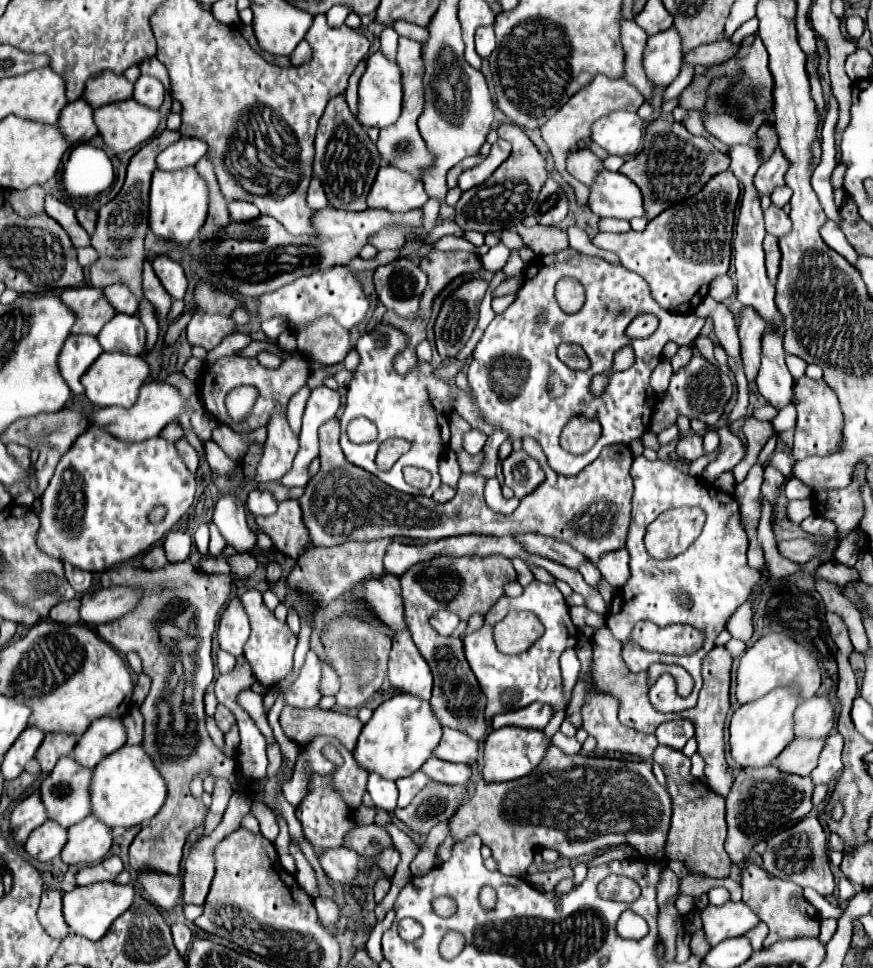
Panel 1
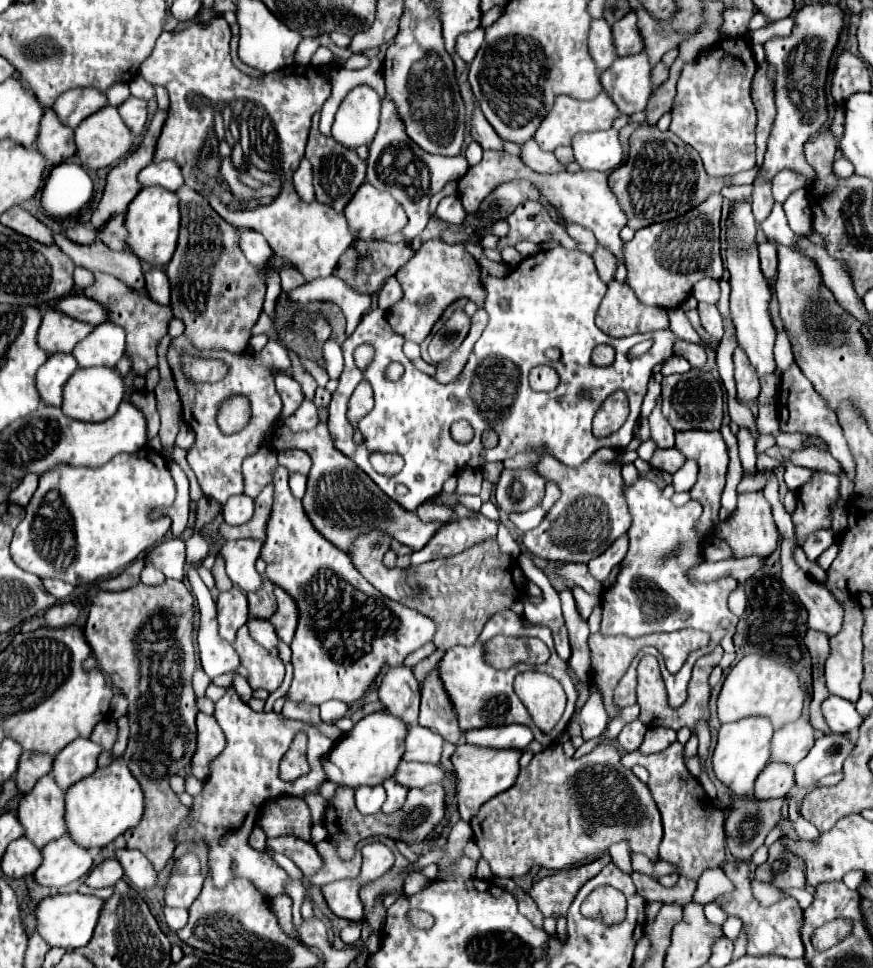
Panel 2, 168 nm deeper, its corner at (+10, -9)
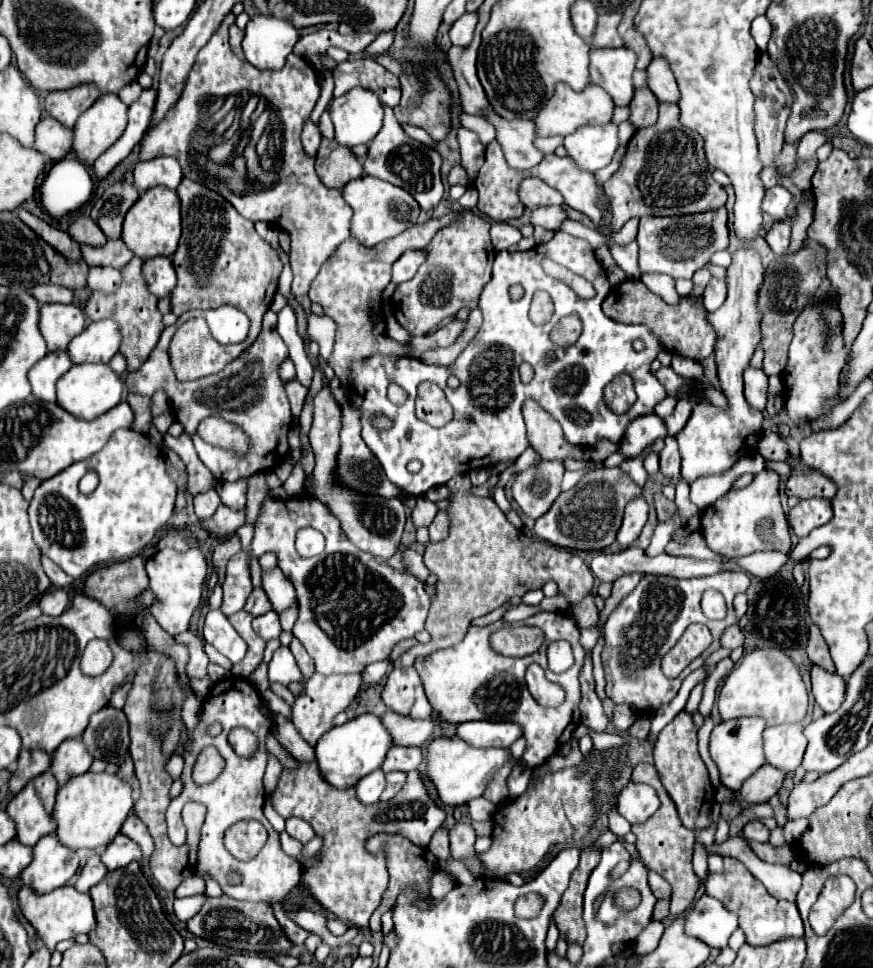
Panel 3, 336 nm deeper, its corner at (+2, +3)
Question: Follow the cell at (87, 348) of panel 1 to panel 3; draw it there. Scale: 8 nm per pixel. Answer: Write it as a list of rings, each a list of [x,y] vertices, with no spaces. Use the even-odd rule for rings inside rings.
[[[52,351],[28,373],[32,395],[42,397],[42,401],[56,401],[56,381],[72,367],[68,351]]]

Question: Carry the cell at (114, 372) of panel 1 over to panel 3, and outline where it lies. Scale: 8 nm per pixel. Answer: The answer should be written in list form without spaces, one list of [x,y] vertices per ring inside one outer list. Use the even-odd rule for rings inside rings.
[[[98,363],[74,365],[68,373],[64,373],[62,381],[58,381],[58,405],[62,405],[62,409],[66,409],[68,413],[74,413],[74,417],[94,419],[120,403],[122,389],[124,383],[120,375],[112,371],[110,365],[98,365]]]

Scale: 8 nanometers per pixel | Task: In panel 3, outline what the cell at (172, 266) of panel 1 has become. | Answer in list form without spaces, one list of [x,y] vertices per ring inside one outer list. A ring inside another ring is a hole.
[[[152,257],[144,263],[146,281],[150,291],[158,297],[168,297],[176,287],[176,273],[170,257]]]

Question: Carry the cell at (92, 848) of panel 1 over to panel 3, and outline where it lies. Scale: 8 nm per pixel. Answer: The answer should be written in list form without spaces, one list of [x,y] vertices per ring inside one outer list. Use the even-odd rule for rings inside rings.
[[[50,833],[42,837],[38,845],[34,845],[34,859],[22,871],[22,881],[36,893],[48,893],[66,885],[78,867],[78,853],[62,845],[56,833]]]

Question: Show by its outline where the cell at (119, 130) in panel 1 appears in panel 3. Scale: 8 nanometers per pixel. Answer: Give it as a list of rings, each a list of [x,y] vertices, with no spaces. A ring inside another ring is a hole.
[[[106,93],[76,121],[72,147],[82,163],[94,165],[94,161],[120,139],[128,123],[126,113],[128,107],[120,97]]]

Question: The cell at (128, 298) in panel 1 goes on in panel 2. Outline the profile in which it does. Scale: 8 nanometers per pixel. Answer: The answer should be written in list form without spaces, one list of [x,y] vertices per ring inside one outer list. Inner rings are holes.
[[[68,295],[60,299],[54,305],[54,309],[62,309],[62,313],[66,313],[68,317],[74,317],[78,321],[86,321],[92,325],[100,325],[106,321],[106,309],[86,295]]]

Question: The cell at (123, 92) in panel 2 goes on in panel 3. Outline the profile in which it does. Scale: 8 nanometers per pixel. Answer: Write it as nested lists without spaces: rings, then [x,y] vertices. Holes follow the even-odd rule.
[[[132,81],[132,83],[128,83],[126,87],[122,87],[122,89],[118,91],[118,97],[120,97],[126,105],[130,105],[130,103],[138,97],[138,93],[142,93],[142,87],[138,85],[138,81]]]

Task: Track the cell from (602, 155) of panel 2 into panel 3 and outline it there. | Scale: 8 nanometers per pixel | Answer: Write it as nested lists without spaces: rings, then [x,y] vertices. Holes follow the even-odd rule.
[[[582,125],[564,139],[564,147],[580,169],[596,173],[612,161],[618,149],[618,125]]]

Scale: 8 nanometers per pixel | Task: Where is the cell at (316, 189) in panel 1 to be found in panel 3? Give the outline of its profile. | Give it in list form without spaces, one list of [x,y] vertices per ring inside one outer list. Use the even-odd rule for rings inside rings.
[[[306,121],[304,125],[304,131],[302,131],[302,145],[304,145],[304,151],[310,155],[310,157],[316,157],[318,153],[318,147],[320,147],[320,131],[318,127],[312,123],[312,121]]]

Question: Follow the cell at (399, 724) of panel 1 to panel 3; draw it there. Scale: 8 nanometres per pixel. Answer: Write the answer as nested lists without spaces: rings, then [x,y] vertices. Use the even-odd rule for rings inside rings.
[[[364,713],[364,715],[350,719],[344,725],[334,727],[330,733],[326,733],[326,737],[322,737],[322,741],[318,741],[314,751],[316,751],[316,761],[320,767],[320,773],[326,779],[330,779],[330,783],[336,789],[346,789],[346,787],[354,787],[368,773],[380,769],[386,759],[386,753],[392,745],[394,745],[392,735],[384,727],[382,717],[378,717],[374,713]]]

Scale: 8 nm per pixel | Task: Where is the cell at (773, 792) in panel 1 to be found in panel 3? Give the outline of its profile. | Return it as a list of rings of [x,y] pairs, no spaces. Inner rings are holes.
[[[750,821],[750,823],[746,823],[746,825],[744,825],[742,835],[744,835],[744,839],[748,839],[748,841],[766,843],[766,841],[768,841],[770,831],[768,831],[768,827],[766,827],[764,823],[760,823],[760,821]]]

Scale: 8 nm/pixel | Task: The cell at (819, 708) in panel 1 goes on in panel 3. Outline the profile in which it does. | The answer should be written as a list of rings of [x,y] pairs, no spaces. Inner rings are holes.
[[[784,723],[768,727],[764,733],[766,763],[792,773],[800,767],[806,745],[808,739],[804,735],[804,723]]]

